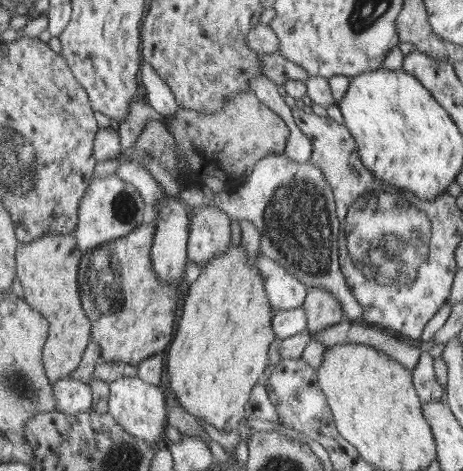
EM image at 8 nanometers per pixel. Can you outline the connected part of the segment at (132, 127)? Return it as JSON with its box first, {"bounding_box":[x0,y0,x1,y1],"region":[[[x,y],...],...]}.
{"bounding_box":[118,96,163,152],"region":[[[135,96],[133,102],[129,102],[129,114],[125,120],[119,121],[118,130],[119,139],[121,142],[121,152],[128,147],[133,147],[137,142],[139,134],[145,129],[148,120],[160,120],[163,117],[157,113],[145,99]]]}

